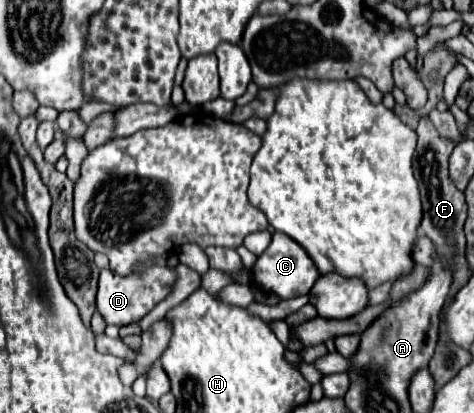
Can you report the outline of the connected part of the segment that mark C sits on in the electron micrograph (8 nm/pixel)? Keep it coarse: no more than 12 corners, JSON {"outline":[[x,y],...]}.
{"outline":[[274,233],[254,263],[260,289],[306,295],[320,277],[294,239]]}

